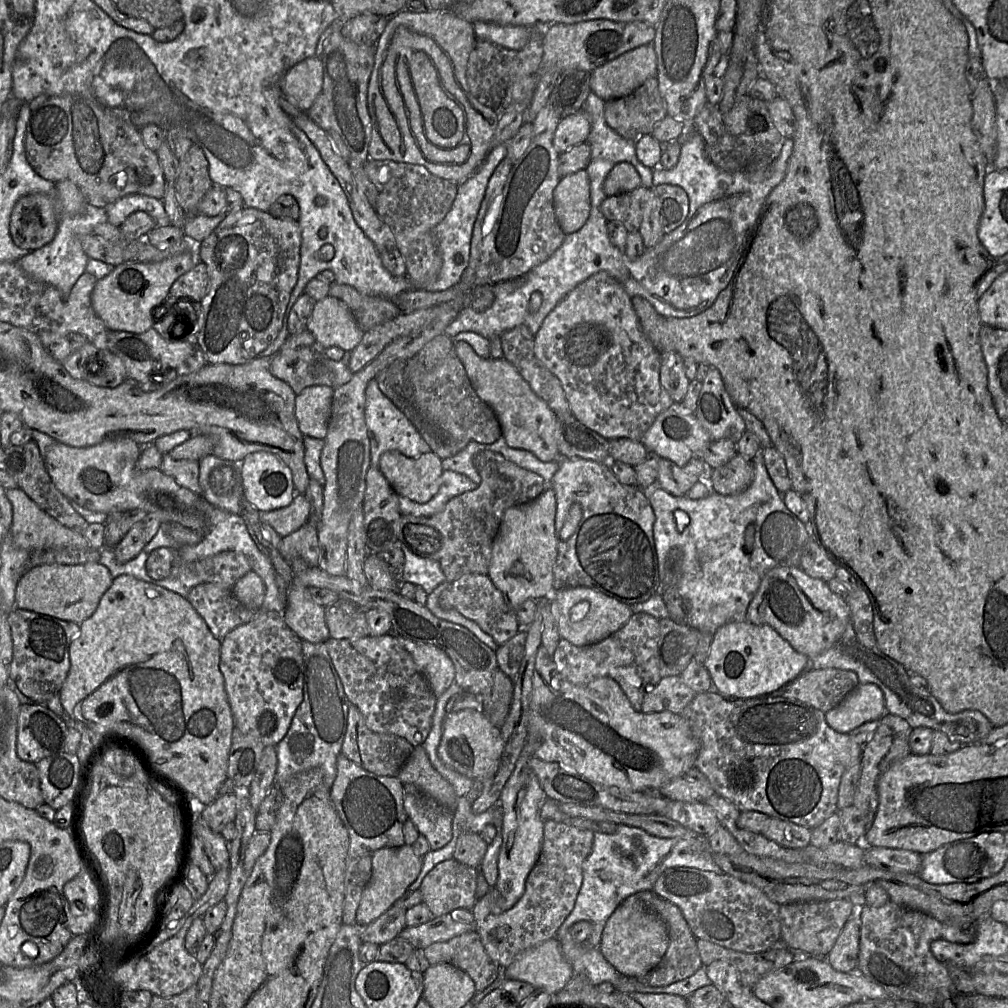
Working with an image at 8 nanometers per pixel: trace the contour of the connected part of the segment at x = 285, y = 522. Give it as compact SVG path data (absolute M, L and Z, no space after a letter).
M297 492L288 506L272 511L259 511L259 519L284 537L309 521L310 504L304 494Z

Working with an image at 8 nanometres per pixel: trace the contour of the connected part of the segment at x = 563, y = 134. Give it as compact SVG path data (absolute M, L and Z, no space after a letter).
M582 109L559 120L553 136L555 149L562 153L586 141L591 129L588 114Z

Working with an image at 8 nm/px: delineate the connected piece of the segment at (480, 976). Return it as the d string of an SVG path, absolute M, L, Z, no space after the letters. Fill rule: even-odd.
M475 931L458 935L445 942L434 943L423 950L430 966L448 963L466 972L474 981L476 993L491 985L502 969L487 954Z

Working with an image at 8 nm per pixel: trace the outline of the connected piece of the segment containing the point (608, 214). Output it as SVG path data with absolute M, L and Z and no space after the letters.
M643 185L626 193L607 196L600 211L608 221L620 221L628 232L638 231L642 219L642 201L648 188Z

